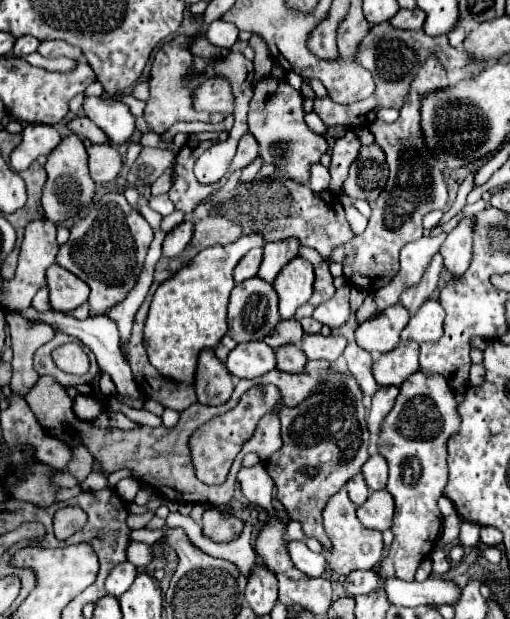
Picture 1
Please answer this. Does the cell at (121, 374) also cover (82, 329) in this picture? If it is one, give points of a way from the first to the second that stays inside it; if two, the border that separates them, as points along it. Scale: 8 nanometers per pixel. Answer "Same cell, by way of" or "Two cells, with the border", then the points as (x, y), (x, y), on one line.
Same cell, by way of (102, 350)

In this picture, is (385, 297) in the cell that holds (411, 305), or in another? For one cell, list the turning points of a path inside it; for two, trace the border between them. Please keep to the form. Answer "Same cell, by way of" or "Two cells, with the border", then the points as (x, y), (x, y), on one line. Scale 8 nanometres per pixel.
Two cells, with the border (399, 303), (400, 296), (406, 290), (417, 286), (421, 282), (422, 276), (428, 269), (434, 254), (438, 252)

